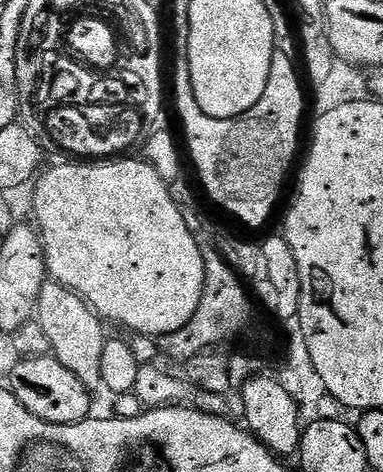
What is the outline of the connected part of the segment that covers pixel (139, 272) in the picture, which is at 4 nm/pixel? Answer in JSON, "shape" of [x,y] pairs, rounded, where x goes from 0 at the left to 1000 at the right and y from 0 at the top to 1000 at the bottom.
{"shape":[[[305,333],[292,341],[170,341],[180,345],[159,345],[128,364],[120,360],[84,398],[86,456],[97,462],[91,481],[104,496],[117,536],[117,572],[146,597],[209,625],[266,678],[287,676],[316,693],[339,693],[337,701],[360,710],[413,714],[473,697],[509,663],[520,629],[530,621],[530,542],[520,538],[514,498],[483,466],[486,449],[446,422],[433,381],[420,379],[410,360],[392,345],[381,345],[376,335],[337,335]]]}

